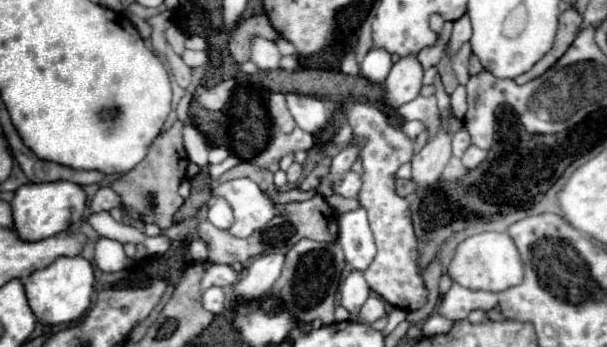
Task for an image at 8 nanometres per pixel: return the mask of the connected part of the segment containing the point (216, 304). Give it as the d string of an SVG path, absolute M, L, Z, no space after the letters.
M207 288L201 296L201 306L213 314L221 314L225 310L225 294L221 288Z

